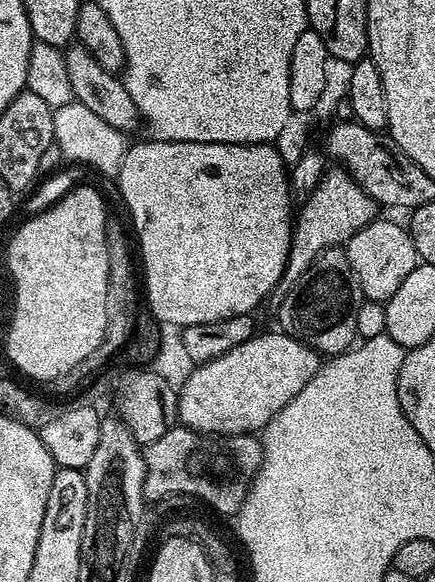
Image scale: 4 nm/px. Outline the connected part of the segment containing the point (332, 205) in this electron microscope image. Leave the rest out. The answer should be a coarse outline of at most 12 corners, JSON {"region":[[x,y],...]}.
{"region":[[326,169],[300,203],[284,298],[324,250],[374,221],[378,203],[346,170]]}

